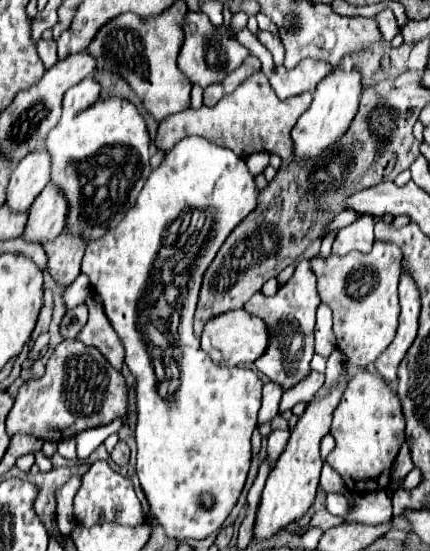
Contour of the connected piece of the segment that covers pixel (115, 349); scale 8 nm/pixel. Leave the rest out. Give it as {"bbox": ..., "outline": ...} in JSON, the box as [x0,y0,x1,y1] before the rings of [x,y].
{"bbox":[77,294,125,370],"outline":[[[89,294],[85,304],[89,306],[89,322],[77,334],[77,338],[81,342],[85,342],[87,346],[95,346],[109,360],[109,364],[113,368],[121,370],[125,350],[123,350],[123,344],[121,344],[117,332],[109,324],[109,318],[107,318],[107,314],[103,310],[101,298],[97,294]]]}

